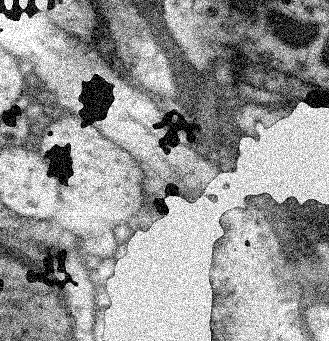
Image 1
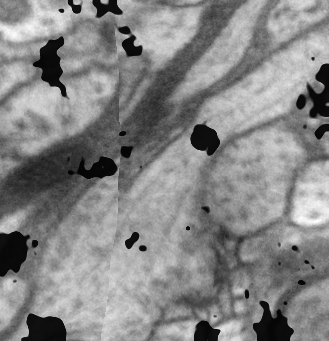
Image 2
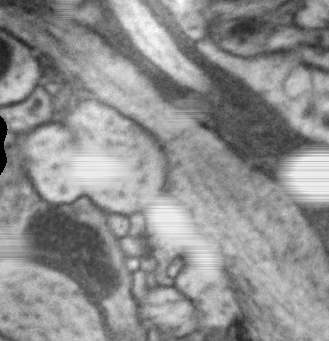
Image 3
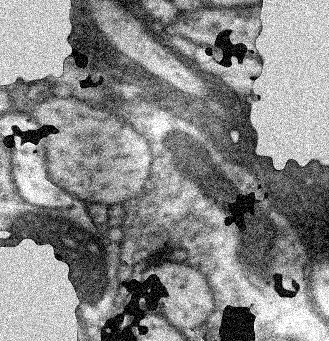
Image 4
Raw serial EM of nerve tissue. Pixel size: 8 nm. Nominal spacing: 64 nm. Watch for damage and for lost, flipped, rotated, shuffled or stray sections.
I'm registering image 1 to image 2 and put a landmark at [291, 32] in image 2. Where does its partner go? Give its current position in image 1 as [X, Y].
[62, 19]

